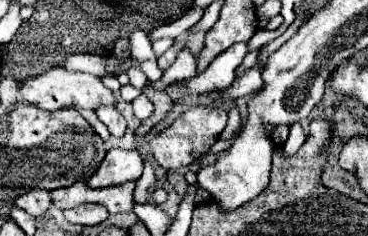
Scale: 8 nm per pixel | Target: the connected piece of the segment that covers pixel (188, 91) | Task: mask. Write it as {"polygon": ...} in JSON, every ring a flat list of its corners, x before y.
{"polygon":[[238,43,238,45,232,45,226,53,218,55,210,67,188,79,188,81,174,81,166,87,166,93,172,97,172,99,182,99,186,95,192,95,192,93,206,93,206,91,214,91,214,89,226,89,232,85,234,77,236,77,236,69,238,65,242,63,242,59,246,57,248,49,246,49,246,43]]}

